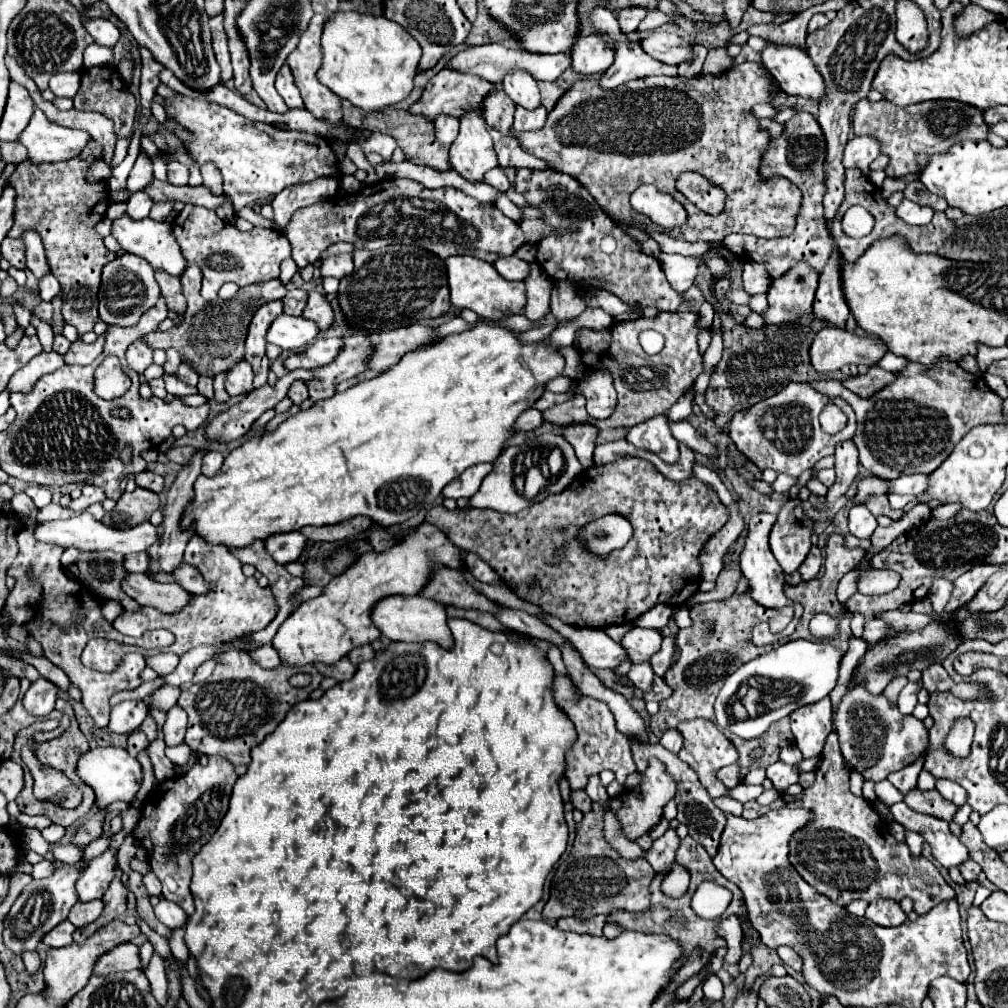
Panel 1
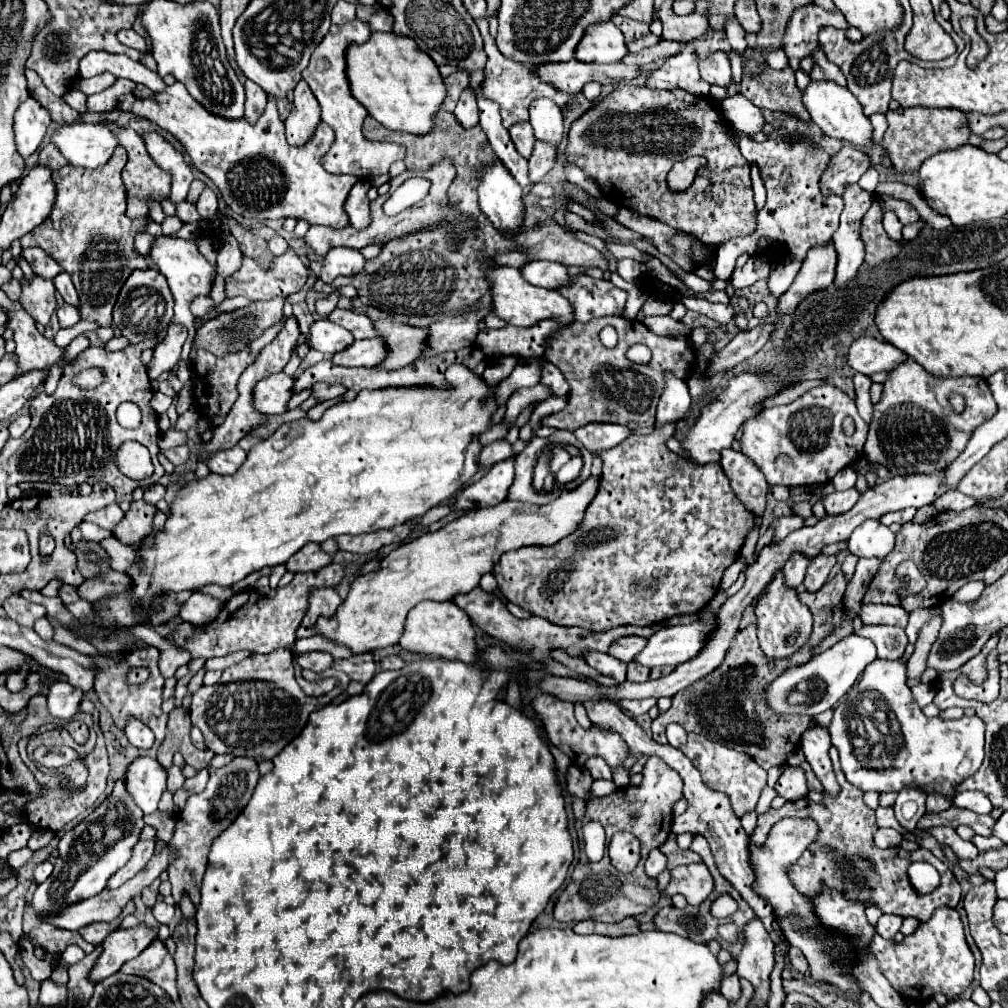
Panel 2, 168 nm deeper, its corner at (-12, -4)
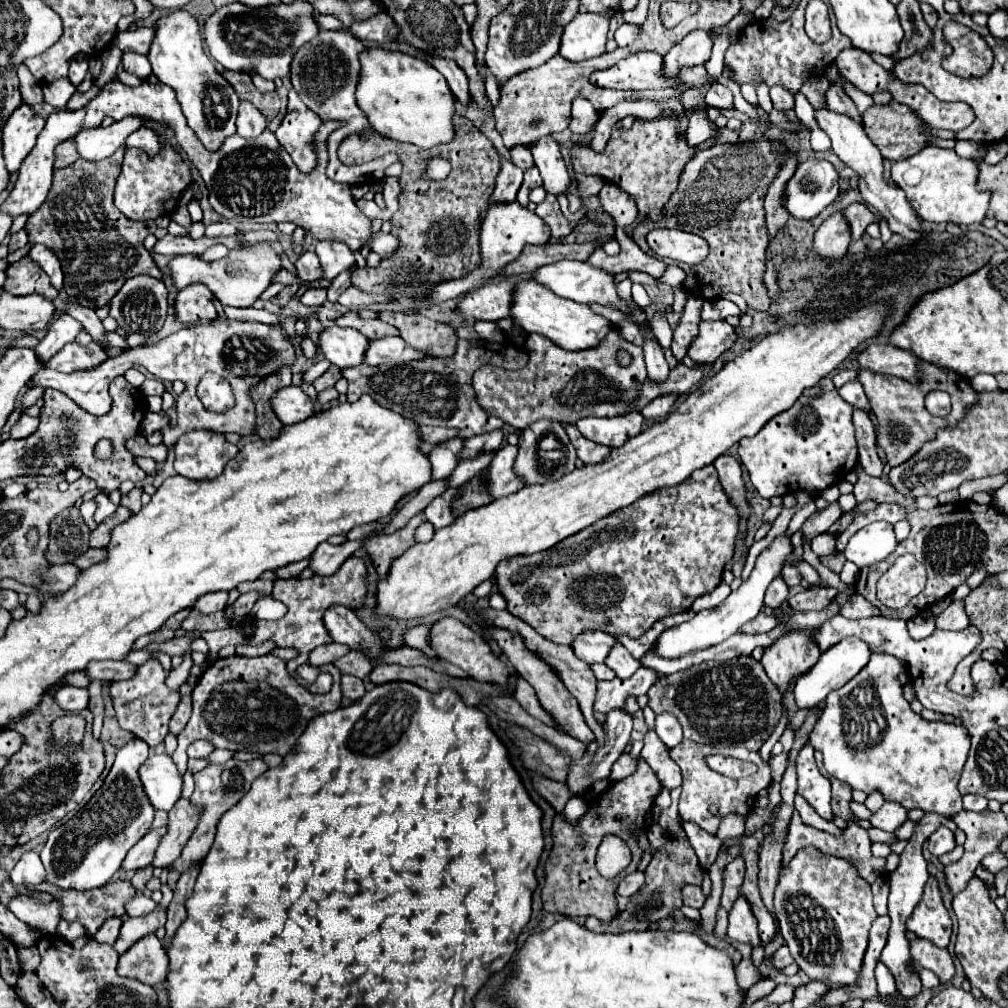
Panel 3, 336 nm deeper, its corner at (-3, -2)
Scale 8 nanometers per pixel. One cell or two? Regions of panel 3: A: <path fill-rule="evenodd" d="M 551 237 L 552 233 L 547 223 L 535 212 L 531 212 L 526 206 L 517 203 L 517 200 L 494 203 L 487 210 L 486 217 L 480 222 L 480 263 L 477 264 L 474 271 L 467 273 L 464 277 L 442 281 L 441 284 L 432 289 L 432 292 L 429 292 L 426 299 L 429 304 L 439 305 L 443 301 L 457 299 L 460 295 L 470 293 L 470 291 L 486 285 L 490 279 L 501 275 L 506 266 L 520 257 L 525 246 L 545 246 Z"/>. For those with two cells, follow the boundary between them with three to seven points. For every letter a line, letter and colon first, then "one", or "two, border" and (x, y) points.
A: one

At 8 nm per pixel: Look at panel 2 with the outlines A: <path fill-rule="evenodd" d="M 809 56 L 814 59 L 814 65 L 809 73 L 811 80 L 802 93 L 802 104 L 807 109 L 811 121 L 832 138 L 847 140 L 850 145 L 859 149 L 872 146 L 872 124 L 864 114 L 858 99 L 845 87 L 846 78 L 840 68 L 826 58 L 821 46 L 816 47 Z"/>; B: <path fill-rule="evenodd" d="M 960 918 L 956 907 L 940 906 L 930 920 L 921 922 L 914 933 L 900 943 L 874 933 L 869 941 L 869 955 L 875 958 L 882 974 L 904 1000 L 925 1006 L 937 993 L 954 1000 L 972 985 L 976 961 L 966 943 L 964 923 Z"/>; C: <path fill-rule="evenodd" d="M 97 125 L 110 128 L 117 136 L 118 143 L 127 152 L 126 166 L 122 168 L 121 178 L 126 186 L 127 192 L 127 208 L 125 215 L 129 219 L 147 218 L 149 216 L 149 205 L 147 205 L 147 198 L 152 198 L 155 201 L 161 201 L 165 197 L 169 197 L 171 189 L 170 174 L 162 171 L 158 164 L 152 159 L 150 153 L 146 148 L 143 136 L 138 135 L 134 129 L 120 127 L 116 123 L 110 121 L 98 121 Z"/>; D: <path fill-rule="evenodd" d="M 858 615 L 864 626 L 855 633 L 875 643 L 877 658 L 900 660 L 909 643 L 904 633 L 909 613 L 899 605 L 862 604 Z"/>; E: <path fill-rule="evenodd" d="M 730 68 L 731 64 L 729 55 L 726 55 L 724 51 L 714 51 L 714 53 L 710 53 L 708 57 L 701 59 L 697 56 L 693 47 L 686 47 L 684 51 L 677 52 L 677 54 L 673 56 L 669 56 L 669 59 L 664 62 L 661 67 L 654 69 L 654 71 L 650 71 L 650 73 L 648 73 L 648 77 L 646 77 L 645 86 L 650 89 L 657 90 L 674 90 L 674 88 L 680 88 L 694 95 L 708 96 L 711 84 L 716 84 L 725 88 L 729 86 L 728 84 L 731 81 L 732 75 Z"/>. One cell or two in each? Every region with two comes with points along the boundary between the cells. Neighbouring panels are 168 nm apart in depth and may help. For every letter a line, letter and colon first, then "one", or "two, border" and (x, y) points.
A: two, border (811, 79), (829, 79), (844, 86)
B: one
C: one
D: two, border (864, 625), (890, 624), (904, 629)
E: two, border (697, 56), (698, 72), (710, 84)

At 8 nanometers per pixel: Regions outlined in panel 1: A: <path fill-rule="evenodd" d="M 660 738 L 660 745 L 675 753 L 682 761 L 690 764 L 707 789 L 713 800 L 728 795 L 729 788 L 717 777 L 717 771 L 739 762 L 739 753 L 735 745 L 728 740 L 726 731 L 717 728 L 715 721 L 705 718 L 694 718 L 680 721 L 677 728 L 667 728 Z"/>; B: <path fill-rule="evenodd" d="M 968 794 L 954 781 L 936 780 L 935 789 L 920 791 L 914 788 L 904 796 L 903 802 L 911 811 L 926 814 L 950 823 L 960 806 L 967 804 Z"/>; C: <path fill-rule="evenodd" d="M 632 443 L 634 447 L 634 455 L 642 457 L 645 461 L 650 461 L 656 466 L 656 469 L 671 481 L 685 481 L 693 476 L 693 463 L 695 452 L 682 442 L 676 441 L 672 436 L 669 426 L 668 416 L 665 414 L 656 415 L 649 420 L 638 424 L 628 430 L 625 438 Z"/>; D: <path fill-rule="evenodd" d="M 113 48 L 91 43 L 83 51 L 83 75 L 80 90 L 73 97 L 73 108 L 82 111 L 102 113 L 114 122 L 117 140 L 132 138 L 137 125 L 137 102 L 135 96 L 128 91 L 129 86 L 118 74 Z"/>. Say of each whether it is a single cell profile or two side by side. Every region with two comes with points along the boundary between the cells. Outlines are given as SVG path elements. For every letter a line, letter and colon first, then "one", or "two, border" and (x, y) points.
A: two, border (677, 728), (681, 735), (682, 743), (679, 751), (676, 753)
B: two, border (935, 787), (947, 800), (950, 800), (958, 807)
C: two, border (679, 442), (678, 458), (673, 462), (664, 460), (652, 450), (635, 447)
D: two, border (115, 68), (92, 66), (84, 69)

